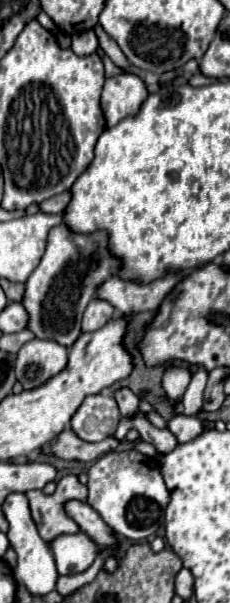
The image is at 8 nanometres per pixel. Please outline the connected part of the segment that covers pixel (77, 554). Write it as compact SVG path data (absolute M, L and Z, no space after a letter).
M83 531L73 535L59 535L49 543L49 547L55 553L59 575L83 573L101 551L101 547L95 545L95 541L91 541L91 537L87 537Z

